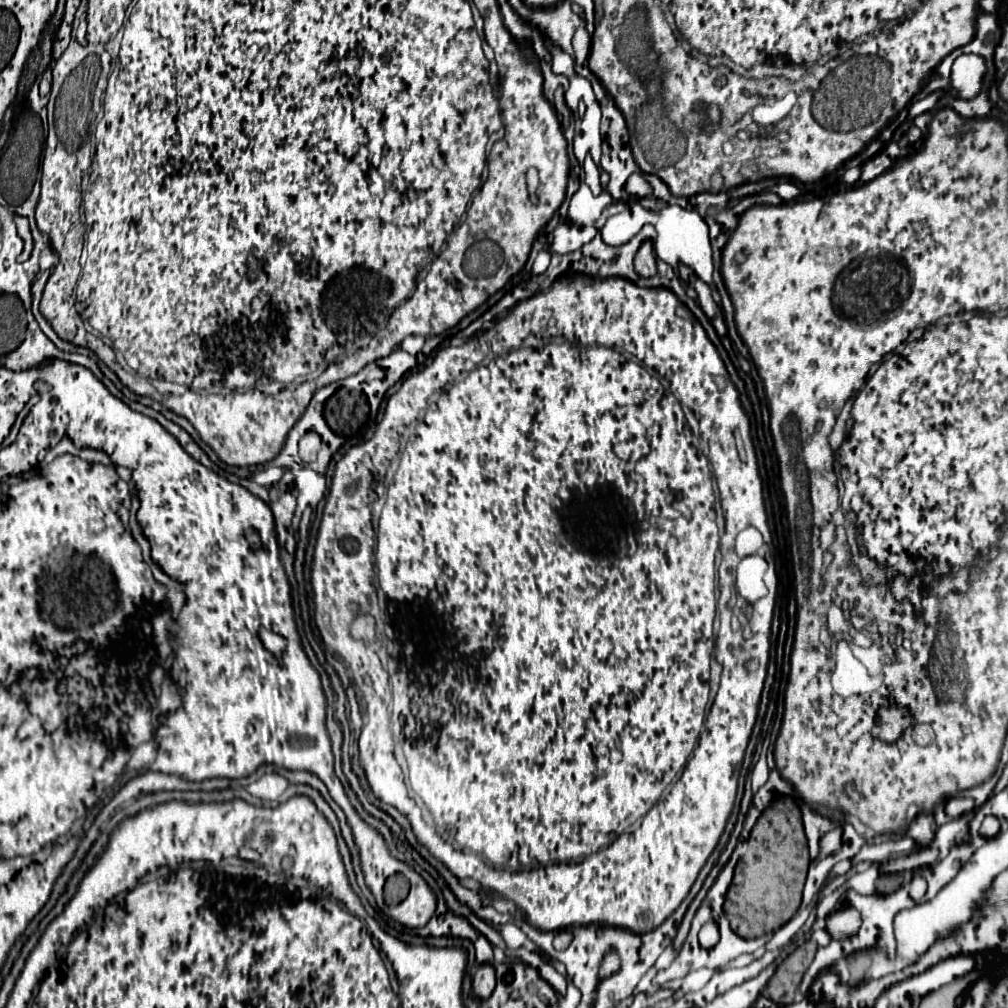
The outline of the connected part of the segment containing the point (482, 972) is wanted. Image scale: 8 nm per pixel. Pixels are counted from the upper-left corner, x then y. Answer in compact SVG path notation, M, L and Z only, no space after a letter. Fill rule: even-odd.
M479 965L475 975L473 975L473 981L471 981L473 997L477 997L479 1001L485 1001L485 999L491 997L493 987L495 987L495 971L493 971L493 967L491 965Z

